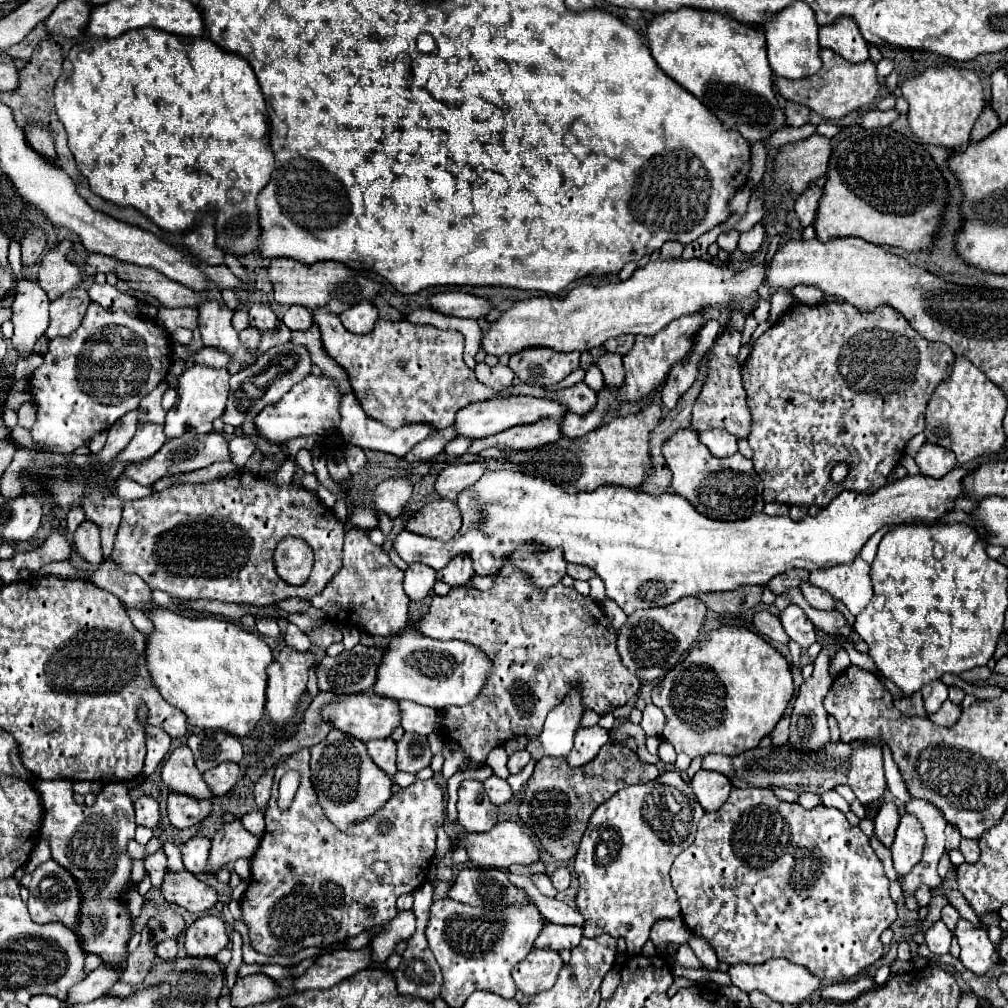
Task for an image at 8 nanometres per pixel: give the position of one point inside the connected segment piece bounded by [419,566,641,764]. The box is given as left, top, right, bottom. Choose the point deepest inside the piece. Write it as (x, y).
(544, 642)

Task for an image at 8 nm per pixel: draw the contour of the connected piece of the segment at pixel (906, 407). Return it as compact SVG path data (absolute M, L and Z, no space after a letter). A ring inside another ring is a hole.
M823 302L817 306L807 306L807 304L795 304L789 308L763 336L753 346L749 366L743 370L743 384L747 390L747 404L753 414L753 428L749 434L749 446L753 448L753 464L757 474L763 480L763 500L765 502L777 502L777 504L787 504L787 506L819 506L825 508L841 490L879 490L885 484L885 478L899 466L905 444L925 428L925 406L939 382L943 382L951 368L953 368L955 354L945 346L945 344L933 344L925 340L919 332L915 332L905 318L895 308L889 306L879 306L871 314L857 314L857 310L845 302ZM837 462L847 462L849 464L849 476L841 486L835 486L831 482L831 470L835 468Z

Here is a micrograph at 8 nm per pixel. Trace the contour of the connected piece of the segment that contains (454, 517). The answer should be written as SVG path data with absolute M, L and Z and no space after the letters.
M433 500L417 510L407 526L409 532L449 542L461 528L461 514L451 500Z

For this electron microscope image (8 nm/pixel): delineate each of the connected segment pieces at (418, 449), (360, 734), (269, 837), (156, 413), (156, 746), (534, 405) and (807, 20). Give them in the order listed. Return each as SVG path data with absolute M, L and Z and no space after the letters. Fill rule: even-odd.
M445 428L445 430L439 430L437 434L429 436L427 440L419 442L417 446L413 446L413 450L409 450L407 456L403 456L405 462L421 462L421 460L429 460L433 456L437 456L439 452L443 452L445 444L449 440L453 440L455 436L455 430L453 428Z
M365 692L365 694L351 694L341 698L329 706L325 706L323 718L329 718L335 728L353 738L369 742L373 738L389 738L395 728L401 726L401 710L397 710L397 702L391 698L381 698L379 694Z
M301 748L275 770L273 794L265 810L267 830L251 858L251 884L241 898L251 946L265 956L293 954L309 946L327 948L369 926L389 922L397 914L397 898L415 892L427 880L437 828L445 822L443 788L431 778L403 788L379 814L339 832L317 802L309 758L309 748ZM287 770L301 772L301 786L291 806L279 810L277 788ZM383 822L389 824L387 832L379 832ZM367 906L375 910L375 918L365 916Z
M161 382L149 396L145 396L139 404L139 422L153 422L153 424L163 424L165 422L165 410L161 406L163 392L167 390L167 384Z
M145 726L145 732L147 732L147 758L145 758L143 774L147 776L147 774L153 774L161 764L161 760L169 754L171 736L165 734L165 730L153 728L153 726Z
M507 396L507 398L495 398L495 400L485 400L485 402L473 402L457 412L457 420L453 422L453 428L457 430L457 436L465 438L487 438L493 434L499 434L503 430L509 430L519 424L531 424L537 422L545 416L549 418L563 418L565 408L553 400L541 400L541 398L531 398L531 396Z
M795 2L775 16L771 16L765 22L765 36L767 36L767 54L769 54L769 66L777 76L799 80L817 74L821 70L821 58L819 58L819 26L815 20L815 14L811 6L805 6L805 2Z

